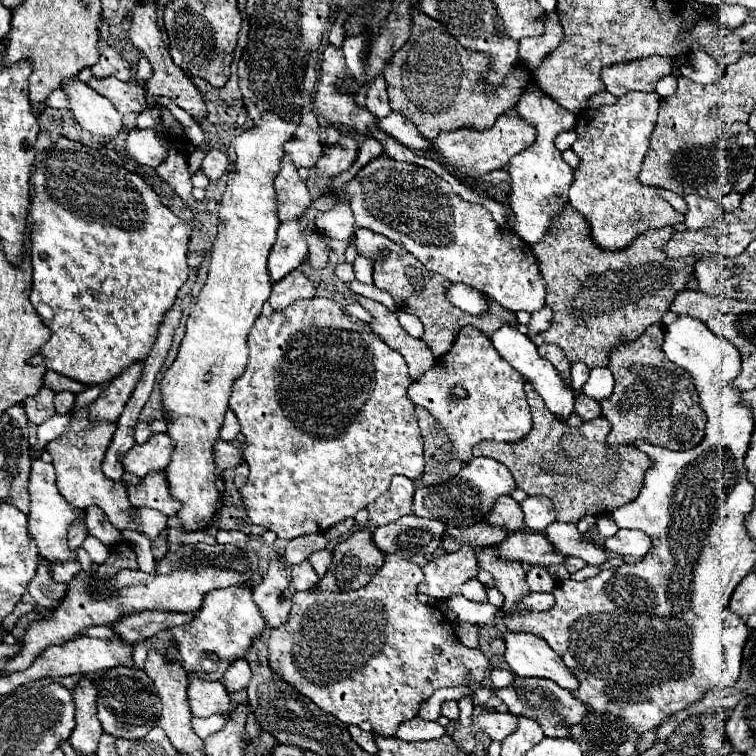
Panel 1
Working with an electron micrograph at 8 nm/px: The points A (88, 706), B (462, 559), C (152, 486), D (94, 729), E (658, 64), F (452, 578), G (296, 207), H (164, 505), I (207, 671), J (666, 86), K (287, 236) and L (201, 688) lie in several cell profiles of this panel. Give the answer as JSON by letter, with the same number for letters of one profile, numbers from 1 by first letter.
{"A":1,"B":2,"C":3,"D":1,"E":4,"F":2,"G":5,"H":3,"I":6,"J":7,"K":8,"L":9}

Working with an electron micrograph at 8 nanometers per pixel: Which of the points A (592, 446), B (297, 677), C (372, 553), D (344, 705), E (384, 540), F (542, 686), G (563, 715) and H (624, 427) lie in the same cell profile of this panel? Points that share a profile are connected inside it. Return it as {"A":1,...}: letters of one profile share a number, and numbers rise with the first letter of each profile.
{"A":1,"B":2,"C":3,"D":2,"E":4,"F":5,"G":5,"H":6}

